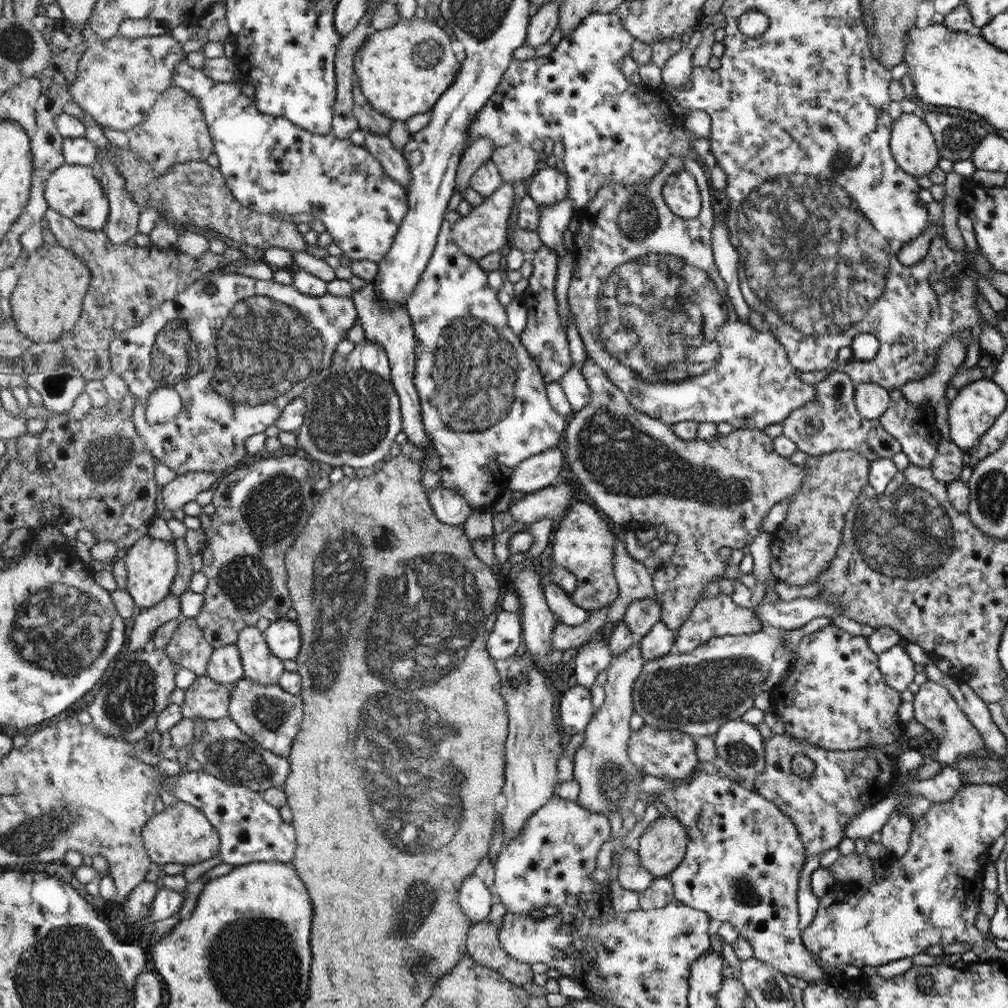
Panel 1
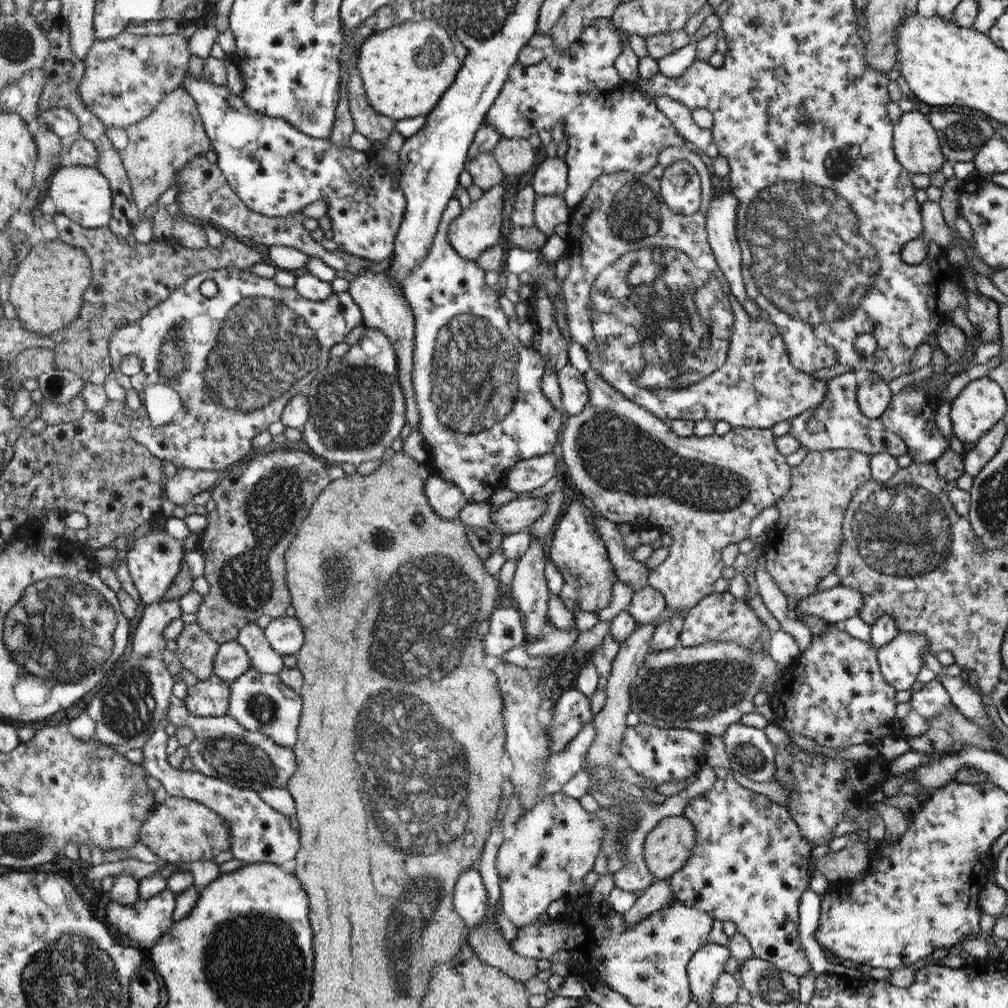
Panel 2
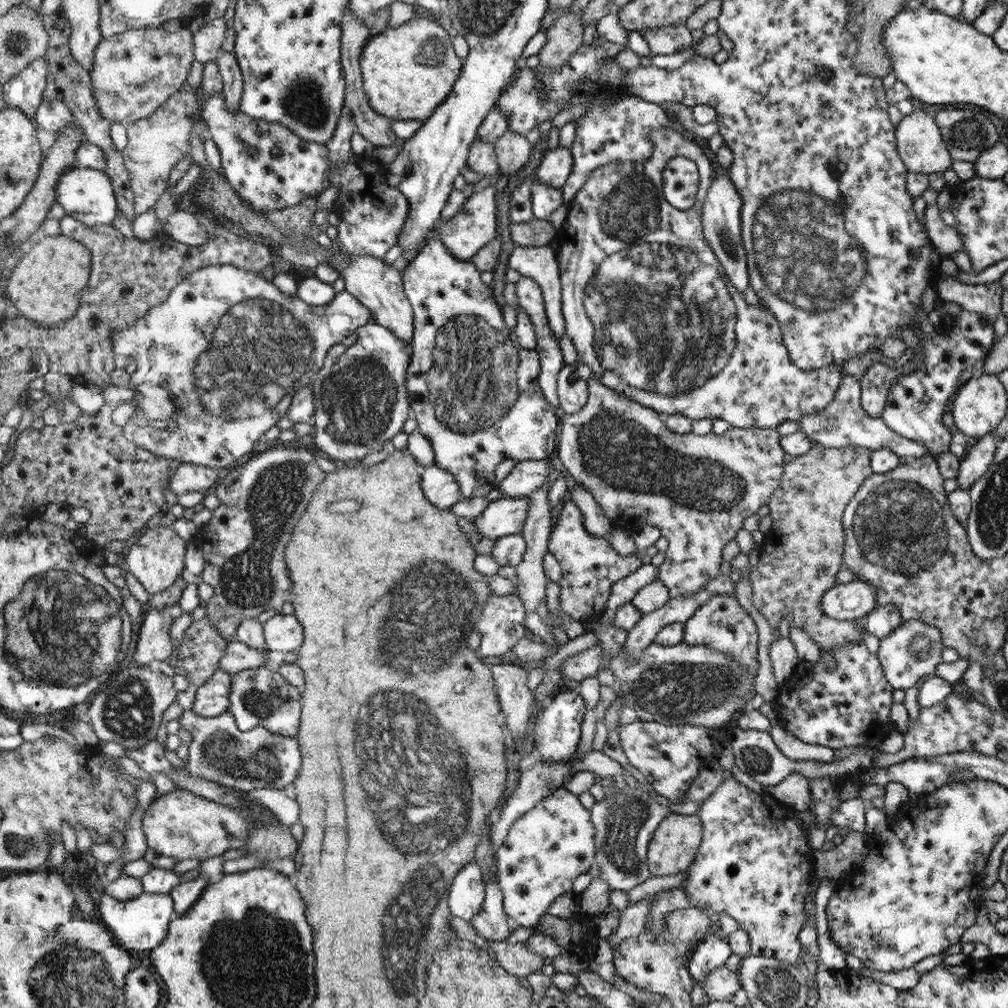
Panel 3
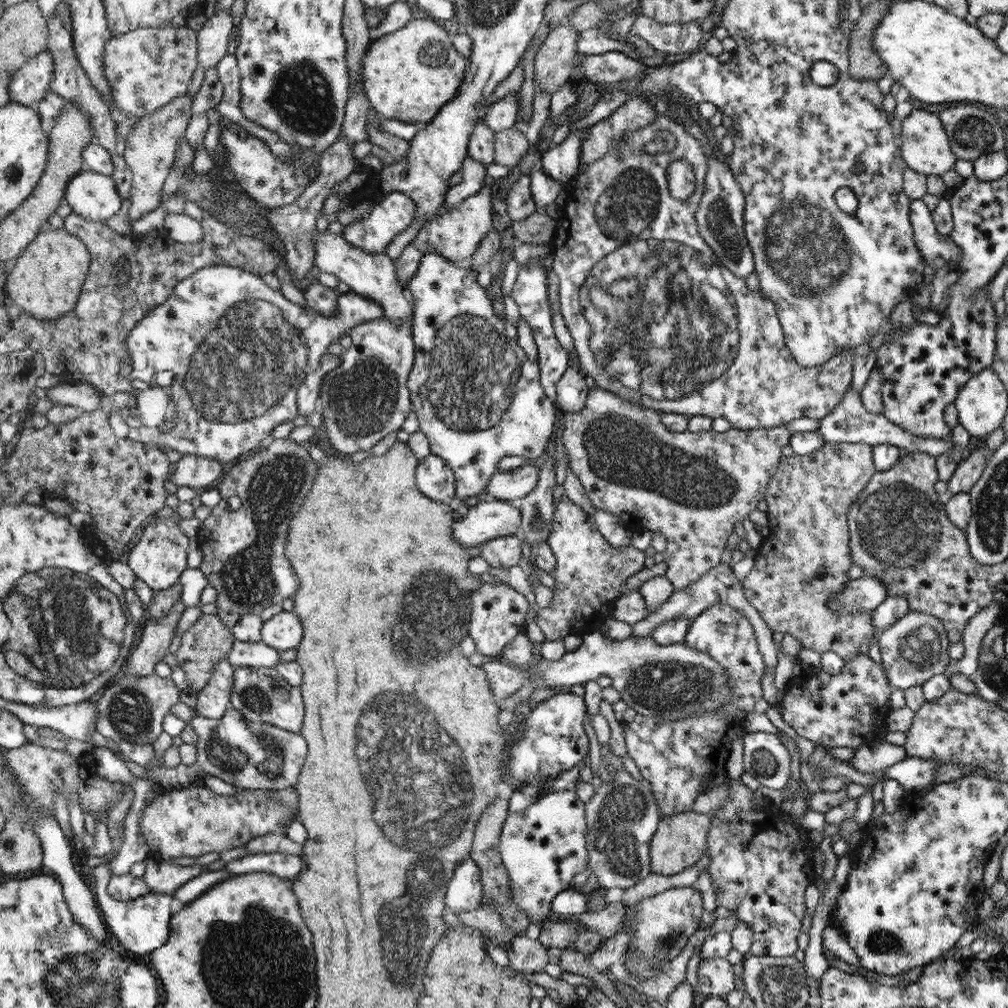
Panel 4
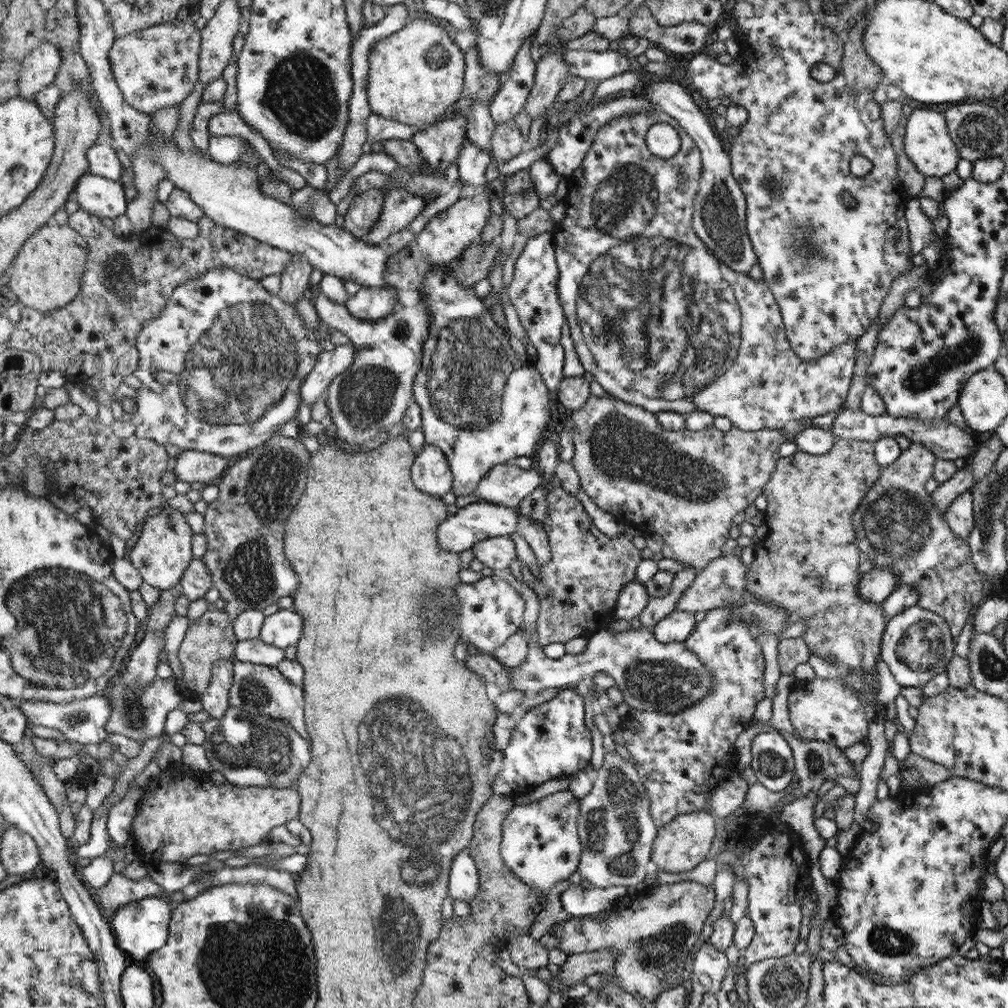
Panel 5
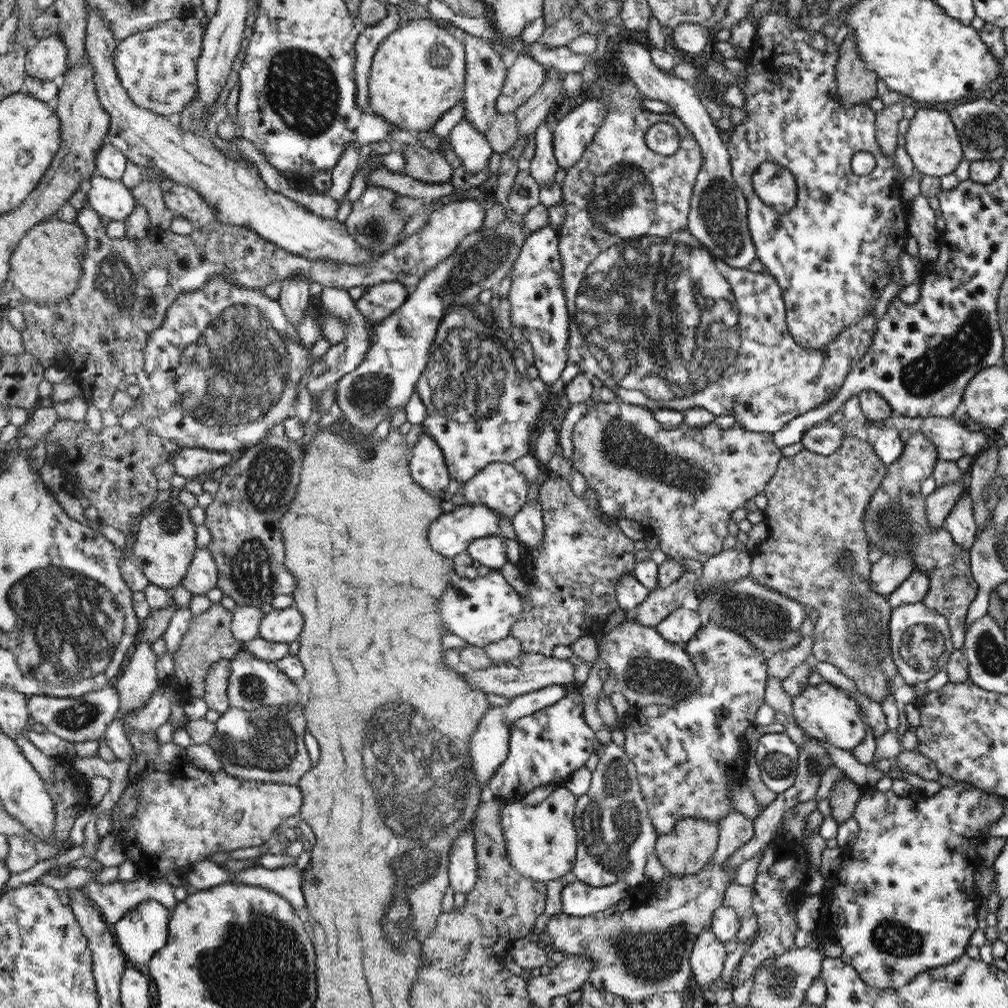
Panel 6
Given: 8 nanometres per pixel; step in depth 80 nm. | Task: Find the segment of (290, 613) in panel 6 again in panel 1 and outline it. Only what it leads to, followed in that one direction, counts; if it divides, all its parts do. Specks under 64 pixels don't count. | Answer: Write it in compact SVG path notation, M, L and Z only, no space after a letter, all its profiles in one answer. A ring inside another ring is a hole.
M288 618L271 621L269 627L264 631L267 642L279 658L284 660L295 660L303 648L302 630L299 623Z

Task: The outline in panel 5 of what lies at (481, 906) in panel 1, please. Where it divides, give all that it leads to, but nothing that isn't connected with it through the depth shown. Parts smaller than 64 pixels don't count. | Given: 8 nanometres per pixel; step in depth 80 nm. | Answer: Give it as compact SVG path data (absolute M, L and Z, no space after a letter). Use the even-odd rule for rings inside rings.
M467 847L454 858L447 895L451 896L452 900L461 900L470 904L478 891L479 872Z

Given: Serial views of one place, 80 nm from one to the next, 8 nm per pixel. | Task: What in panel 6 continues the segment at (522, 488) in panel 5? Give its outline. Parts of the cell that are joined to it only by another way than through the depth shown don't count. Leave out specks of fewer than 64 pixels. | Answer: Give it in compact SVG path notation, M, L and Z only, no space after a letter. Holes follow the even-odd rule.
M496 462L488 465L486 469L480 470L474 479L464 484L464 487L466 504L486 506L490 508L490 510L496 510L502 519L506 519L506 523L508 524L503 525L498 534L516 540L519 544L520 558L524 559L524 557L527 556L526 547L528 546L519 540L515 533L515 527L509 525L509 523L527 502L529 488L531 487L530 484L528 484L526 476L522 476L522 474L512 466L512 463L505 464L504 462Z

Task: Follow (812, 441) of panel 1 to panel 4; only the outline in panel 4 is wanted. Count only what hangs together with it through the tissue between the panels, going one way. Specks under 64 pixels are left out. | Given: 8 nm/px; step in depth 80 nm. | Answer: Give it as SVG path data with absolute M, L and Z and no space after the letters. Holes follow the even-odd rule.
M850 384L844 391L843 397L838 405L827 414L826 417L817 419L817 432L824 443L863 443L869 446L879 446L880 444L888 444L896 446L899 450L904 450L908 454L926 453L934 457L944 454L944 456L952 456L954 453L954 443L952 439L934 439L932 437L916 437L910 435L907 430L900 428L895 422L892 422L885 413L878 416L868 411L861 400L861 392Z

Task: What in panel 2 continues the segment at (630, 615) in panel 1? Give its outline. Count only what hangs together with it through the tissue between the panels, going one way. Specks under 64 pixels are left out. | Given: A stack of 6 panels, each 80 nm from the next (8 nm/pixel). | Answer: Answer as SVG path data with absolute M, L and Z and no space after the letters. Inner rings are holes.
M648 586L634 592L627 611L638 625L654 622L666 608L665 596L659 590Z

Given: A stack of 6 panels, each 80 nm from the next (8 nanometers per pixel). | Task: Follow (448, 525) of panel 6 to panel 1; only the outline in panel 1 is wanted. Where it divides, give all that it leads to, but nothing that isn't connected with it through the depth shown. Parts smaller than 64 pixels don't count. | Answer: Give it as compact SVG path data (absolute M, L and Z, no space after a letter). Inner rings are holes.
M561 481L518 500L508 508L513 520L530 524L546 518L564 517L572 505L572 488Z

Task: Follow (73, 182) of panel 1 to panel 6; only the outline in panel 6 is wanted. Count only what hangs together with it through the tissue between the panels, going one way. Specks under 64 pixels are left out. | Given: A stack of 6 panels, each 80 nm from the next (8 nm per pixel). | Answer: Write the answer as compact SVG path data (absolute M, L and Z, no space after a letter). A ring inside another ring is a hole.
M97 176L90 180L89 200L103 218L128 220L135 213L139 202L123 180Z

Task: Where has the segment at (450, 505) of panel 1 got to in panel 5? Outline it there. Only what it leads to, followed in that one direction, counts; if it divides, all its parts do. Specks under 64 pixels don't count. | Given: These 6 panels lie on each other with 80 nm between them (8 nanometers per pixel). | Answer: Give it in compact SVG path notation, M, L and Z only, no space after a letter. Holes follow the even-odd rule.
M424 444L411 466L414 484L420 491L442 498L453 487L454 478L446 457L434 445Z

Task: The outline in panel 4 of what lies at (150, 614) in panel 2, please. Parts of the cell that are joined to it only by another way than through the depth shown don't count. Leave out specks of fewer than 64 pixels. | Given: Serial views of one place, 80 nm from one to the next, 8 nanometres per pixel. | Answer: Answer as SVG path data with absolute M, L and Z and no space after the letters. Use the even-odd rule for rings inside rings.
M180 600L172 605L166 616L148 619L143 628L140 643L129 660L129 668L136 676L148 676L155 672L157 662L169 652L173 631L182 616L185 604Z

